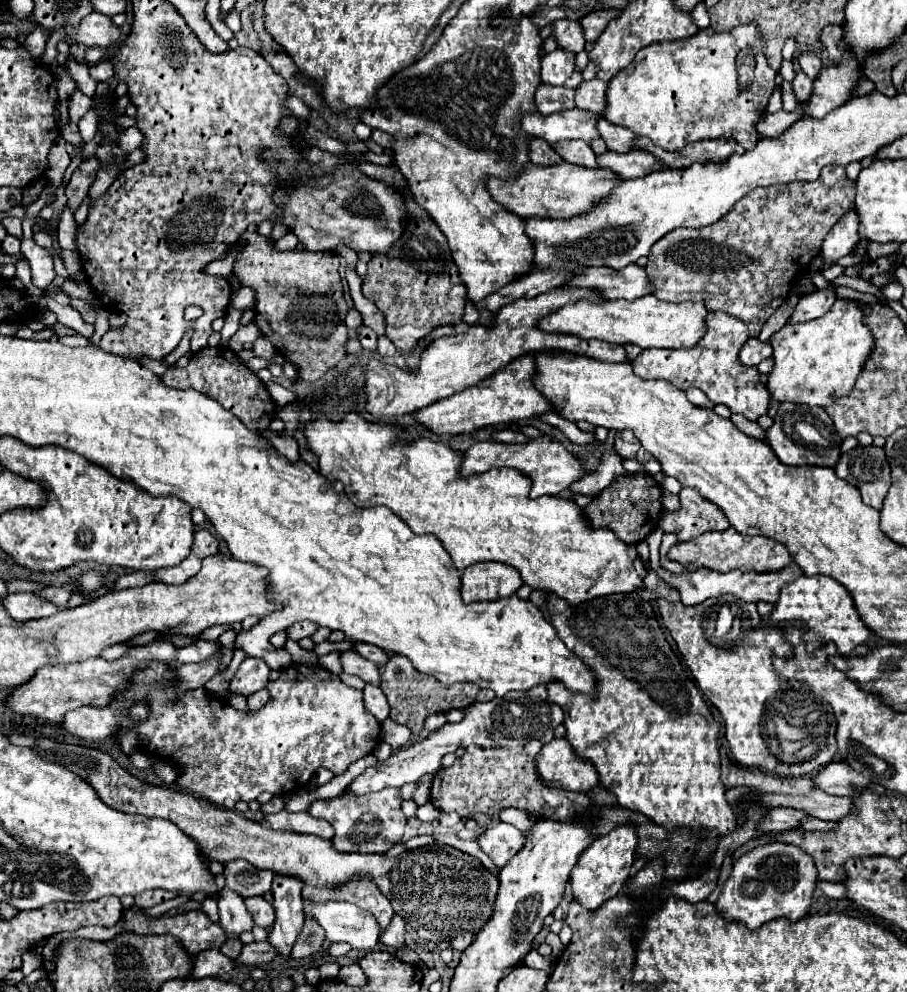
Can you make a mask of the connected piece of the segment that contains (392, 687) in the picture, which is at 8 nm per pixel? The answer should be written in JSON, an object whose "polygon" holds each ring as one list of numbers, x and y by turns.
{"polygon":[[393,655,387,665,379,665,381,675,381,689,389,701,391,707,391,719,395,723,401,723,411,729,413,735,421,733,423,721,433,713,447,713,451,709,465,709,475,703,475,697,479,693,479,685,471,683,455,683,455,685,443,685,441,681,435,681,435,677,427,677,425,673,419,673,411,661,403,655]]}

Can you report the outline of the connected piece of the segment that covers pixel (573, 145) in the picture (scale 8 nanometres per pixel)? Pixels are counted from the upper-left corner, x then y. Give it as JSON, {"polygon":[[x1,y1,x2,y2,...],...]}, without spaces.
{"polygon":[[559,141,553,145,553,149,573,165,583,165,583,167,597,167,597,155,585,141]]}

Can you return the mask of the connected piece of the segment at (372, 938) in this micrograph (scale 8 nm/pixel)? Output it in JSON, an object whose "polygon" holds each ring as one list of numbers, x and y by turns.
{"polygon":[[303,899,303,913,305,913,305,917,315,919,325,929,325,935,329,941,345,941,353,949,363,949,363,951,375,949,375,945,379,941,379,925,377,925,375,917,369,911,363,911,357,905,351,905,347,901,309,901,309,899]]}

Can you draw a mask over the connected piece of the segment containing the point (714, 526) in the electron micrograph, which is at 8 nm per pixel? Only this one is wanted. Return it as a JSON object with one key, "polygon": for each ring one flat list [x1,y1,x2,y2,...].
{"polygon":[[681,489,679,501,681,509,663,511,659,519,659,527,665,533,675,533,679,541,691,541,693,533,724,531,730,527,725,513,695,489]]}

